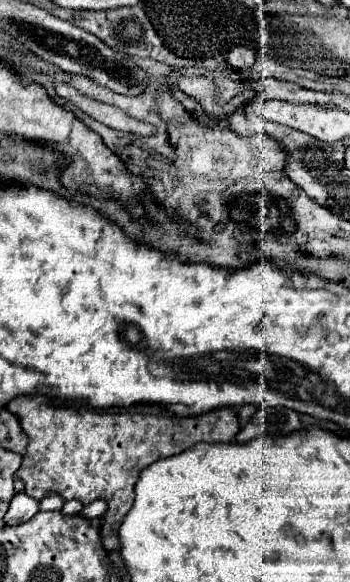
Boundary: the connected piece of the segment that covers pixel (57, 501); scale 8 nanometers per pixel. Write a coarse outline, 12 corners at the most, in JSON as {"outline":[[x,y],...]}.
{"outline":[[47,495],[41,501],[41,511],[61,511],[63,499]]}

